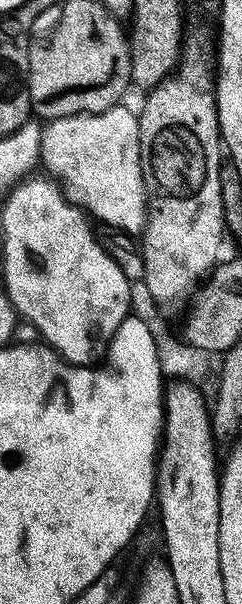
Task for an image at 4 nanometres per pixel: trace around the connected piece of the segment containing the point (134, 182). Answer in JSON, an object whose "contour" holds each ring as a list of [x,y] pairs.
{"contour":[[[116,106],[104,112],[77,114],[56,120],[48,120],[42,125],[41,150],[39,159],[46,175],[56,181],[67,199],[82,208],[88,216],[99,220],[111,230],[128,234],[142,233],[147,223],[147,187],[143,181],[141,162],[141,142],[139,141],[139,118],[134,111]]]}

